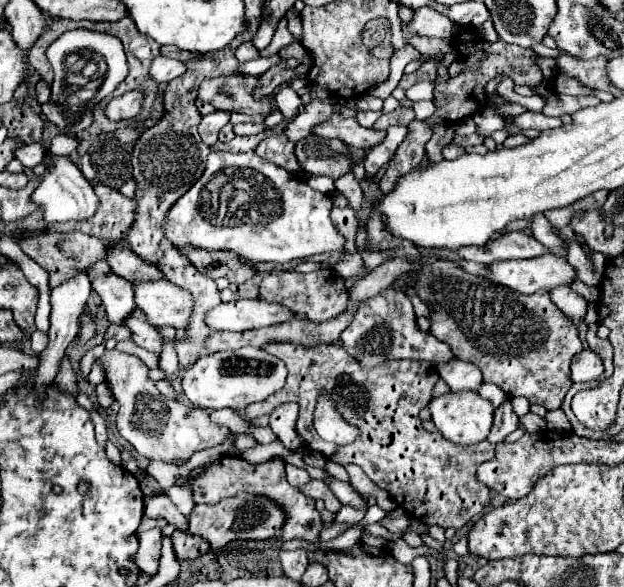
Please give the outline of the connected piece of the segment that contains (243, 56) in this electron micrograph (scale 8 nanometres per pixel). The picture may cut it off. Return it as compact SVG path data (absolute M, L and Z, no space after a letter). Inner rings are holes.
M245 42L245 44L241 44L241 46L235 50L235 56L237 56L237 60L239 60L239 62L255 60L255 58L259 58L259 50L257 50L257 48L253 48L253 44L251 44L251 42Z

